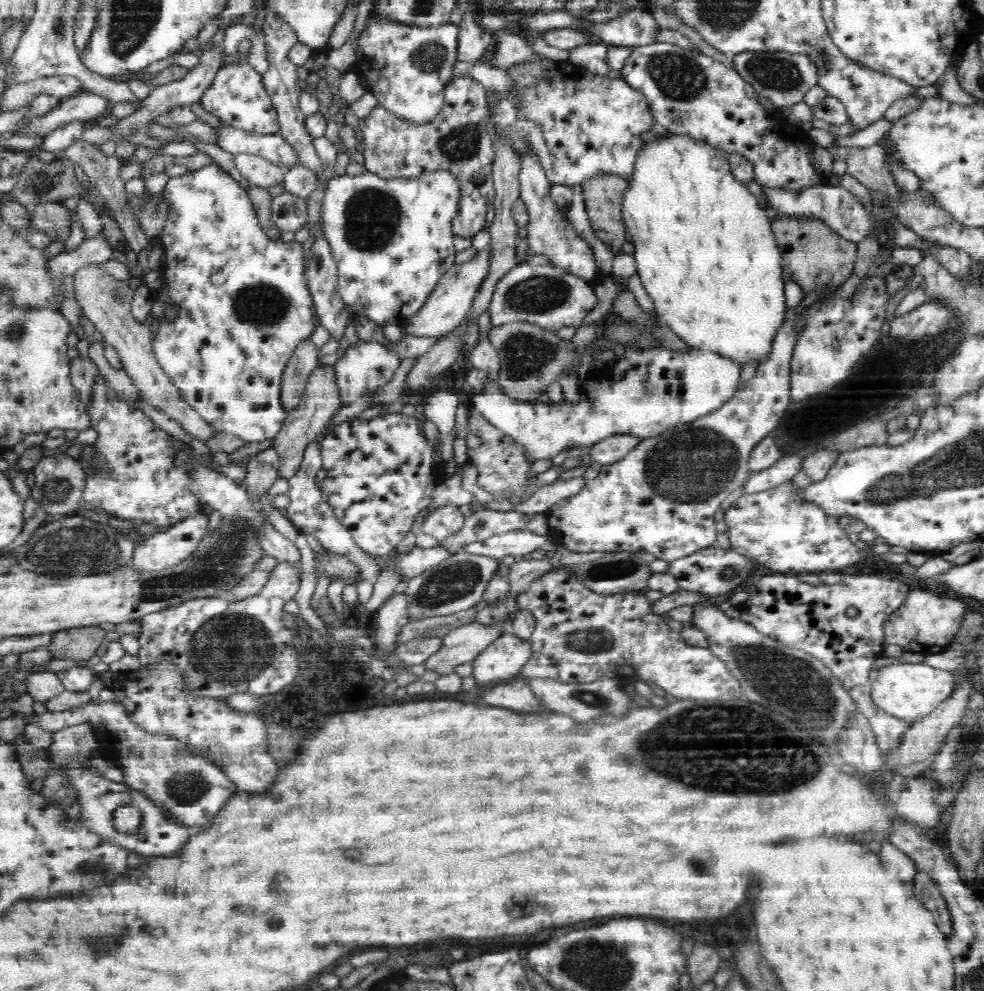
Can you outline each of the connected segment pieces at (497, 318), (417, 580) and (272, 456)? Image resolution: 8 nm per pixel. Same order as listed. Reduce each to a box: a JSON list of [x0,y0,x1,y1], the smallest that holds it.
[[489,262,597,333],[402,550,498,622],[241,446,278,501]]

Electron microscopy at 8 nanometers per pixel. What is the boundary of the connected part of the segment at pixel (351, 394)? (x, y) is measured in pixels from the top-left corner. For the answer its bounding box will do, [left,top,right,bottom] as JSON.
[332,339,400,405]

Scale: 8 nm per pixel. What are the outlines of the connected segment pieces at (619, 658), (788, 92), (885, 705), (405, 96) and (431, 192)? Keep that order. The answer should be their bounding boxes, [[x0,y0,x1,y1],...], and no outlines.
[[518,571,743,700],[733,51,819,108],[871,663,955,724],[356,18,462,125],[321,170,463,331]]

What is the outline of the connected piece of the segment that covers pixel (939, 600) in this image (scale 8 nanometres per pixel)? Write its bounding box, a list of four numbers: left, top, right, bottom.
[881,589,968,656]

